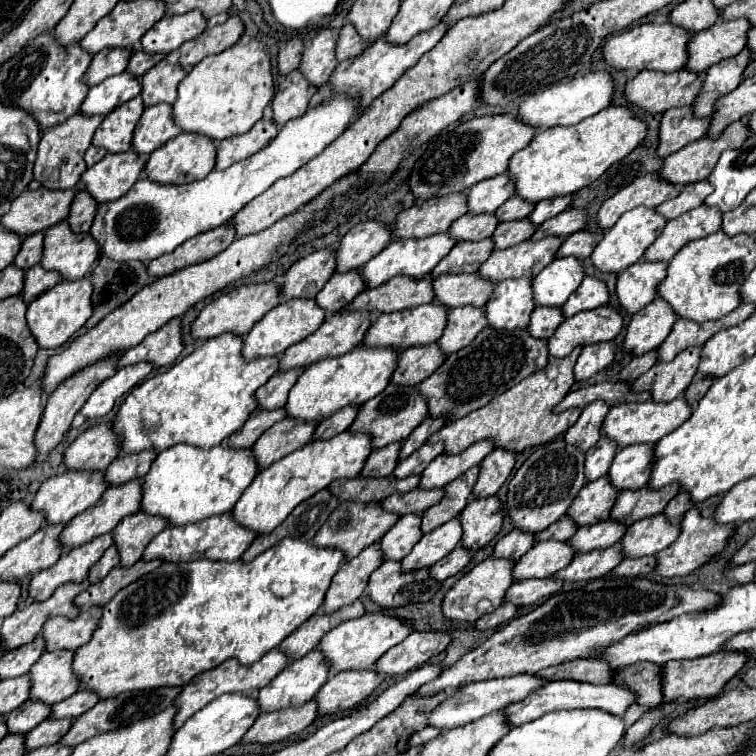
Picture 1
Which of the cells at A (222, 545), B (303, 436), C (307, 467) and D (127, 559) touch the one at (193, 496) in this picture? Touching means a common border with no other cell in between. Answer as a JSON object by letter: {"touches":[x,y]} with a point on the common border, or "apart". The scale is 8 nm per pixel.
{"A":{"touches":[200,521]},"B":{"touches":[254,459]},"C":{"touches":[243,491]},"D":{"touches":[154,516]}}

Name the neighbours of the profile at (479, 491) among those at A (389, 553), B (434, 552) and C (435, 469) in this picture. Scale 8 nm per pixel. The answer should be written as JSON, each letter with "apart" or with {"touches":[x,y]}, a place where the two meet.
{"A":"apart","B":"apart","C":{"touches":[485,456]}}

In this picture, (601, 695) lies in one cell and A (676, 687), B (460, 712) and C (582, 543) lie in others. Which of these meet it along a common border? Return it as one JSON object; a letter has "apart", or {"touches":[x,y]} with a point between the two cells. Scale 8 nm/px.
{"A":"apart","B":{"touches":[526,695]},"C":"apart"}

